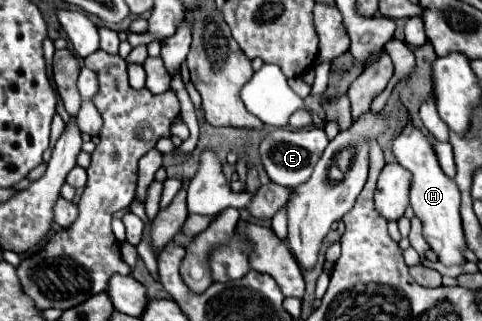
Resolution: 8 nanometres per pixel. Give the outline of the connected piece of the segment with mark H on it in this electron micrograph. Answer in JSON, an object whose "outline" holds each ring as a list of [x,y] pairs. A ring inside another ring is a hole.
{"outline":[[[407,125],[405,131],[393,141],[393,153],[397,161],[413,173],[413,183],[411,183],[411,207],[415,215],[423,223],[423,239],[431,247],[431,251],[437,255],[437,259],[443,265],[465,265],[465,233],[461,229],[461,215],[459,215],[459,189],[453,179],[449,179],[439,163],[437,157],[427,141],[427,137],[415,129],[413,125]]]}

